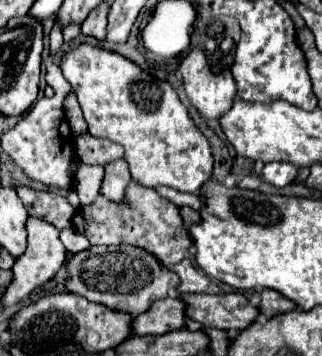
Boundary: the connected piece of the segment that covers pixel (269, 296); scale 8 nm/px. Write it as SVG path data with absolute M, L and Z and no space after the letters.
M273 289L259 291L259 305L257 307L259 307L261 317L273 317L273 315L297 309L297 305L293 305L289 299L285 299L281 293L277 293Z

